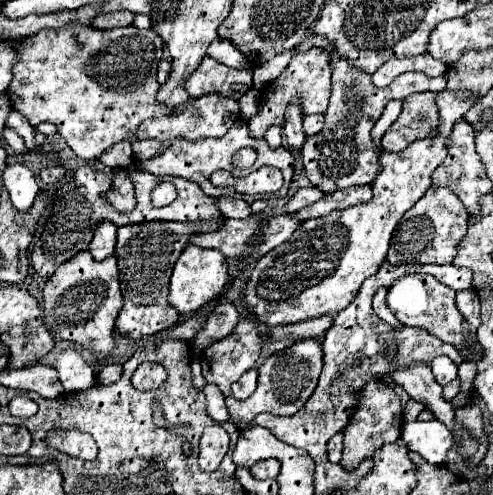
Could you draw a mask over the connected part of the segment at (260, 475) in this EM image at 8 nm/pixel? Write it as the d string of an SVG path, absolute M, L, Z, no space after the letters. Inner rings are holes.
M276 459L258 461L258 463L250 469L250 473L252 473L254 479L276 479L278 471L280 471L280 461L276 461Z

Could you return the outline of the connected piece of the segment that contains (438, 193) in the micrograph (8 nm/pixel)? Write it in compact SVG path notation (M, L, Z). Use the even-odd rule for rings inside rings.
M448 187L428 189L424 197L400 219L400 225L394 229L388 249L390 263L436 263L446 265L452 263L460 241L468 229L468 211L460 203L460 199Z

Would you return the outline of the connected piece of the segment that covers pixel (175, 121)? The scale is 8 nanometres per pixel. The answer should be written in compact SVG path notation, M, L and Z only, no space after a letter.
M204 95L200 99L190 99L186 109L180 111L180 113L162 115L162 117L142 121L140 127L136 129L136 137L138 139L158 139L158 141L168 141L168 139L174 139L174 137L184 137L184 139L190 139L190 141L208 137L220 138L236 123L238 107L238 101L222 97L222 95Z

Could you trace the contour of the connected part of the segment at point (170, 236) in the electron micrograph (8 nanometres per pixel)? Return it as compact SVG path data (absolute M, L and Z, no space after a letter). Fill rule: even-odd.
M196 221L196 223L138 223L118 227L118 243L116 243L116 259L120 269L120 287L124 305L116 319L116 331L128 339L142 339L158 333L160 329L172 327L180 313L168 303L168 285L170 273L180 257L182 249L188 245L192 233L214 231L222 225L222 221Z

